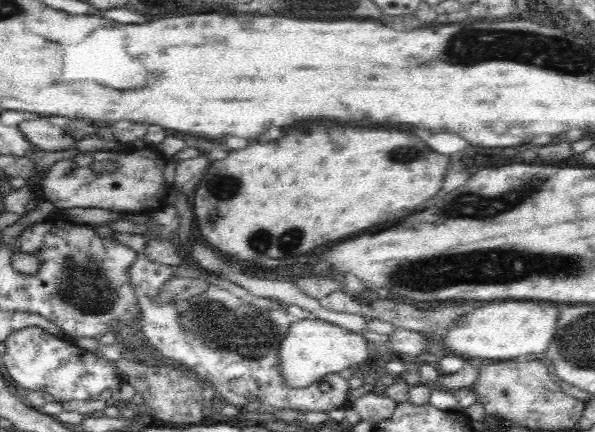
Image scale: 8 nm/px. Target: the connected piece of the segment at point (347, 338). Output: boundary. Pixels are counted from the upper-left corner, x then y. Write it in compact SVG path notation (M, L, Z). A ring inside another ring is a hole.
M307 318L289 325L289 334L279 342L279 369L284 386L301 390L313 384L319 384L333 374L344 369L351 369L357 364L367 361L367 341L362 335L340 326Z

